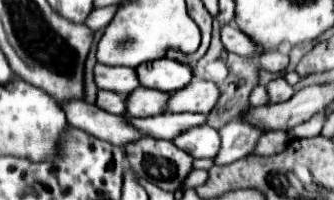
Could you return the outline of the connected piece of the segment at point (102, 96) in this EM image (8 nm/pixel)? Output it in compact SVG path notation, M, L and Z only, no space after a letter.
M97 91L97 105L113 115L123 115L125 113L125 97L113 91Z

